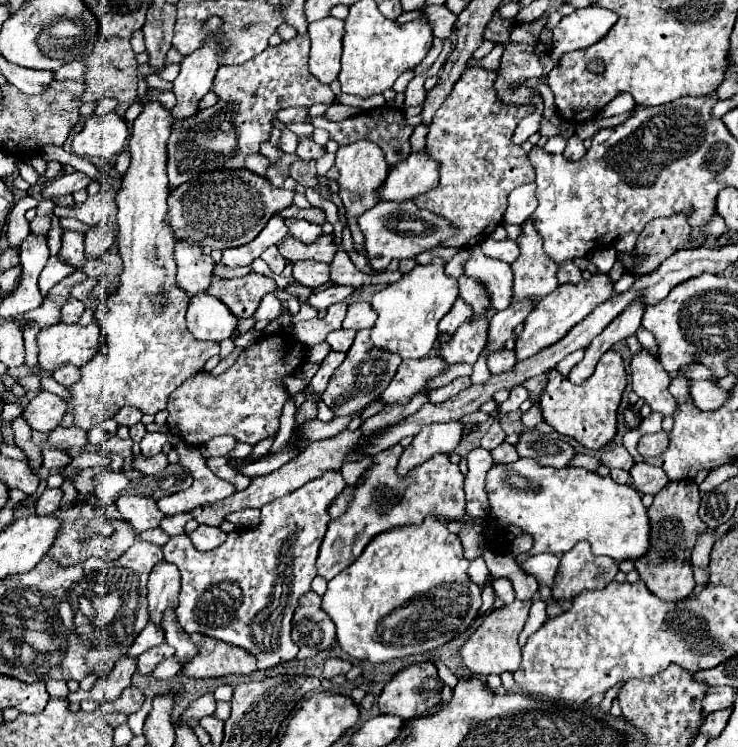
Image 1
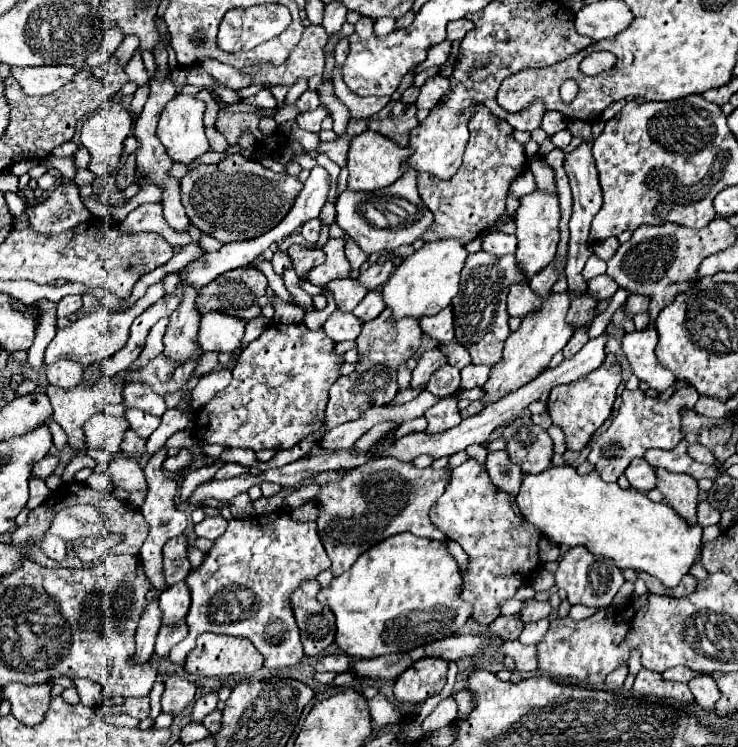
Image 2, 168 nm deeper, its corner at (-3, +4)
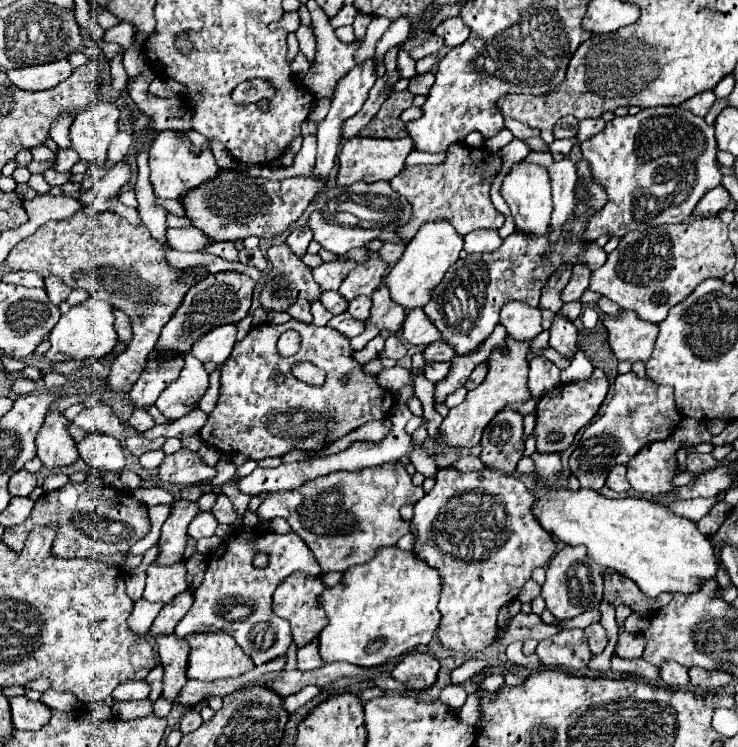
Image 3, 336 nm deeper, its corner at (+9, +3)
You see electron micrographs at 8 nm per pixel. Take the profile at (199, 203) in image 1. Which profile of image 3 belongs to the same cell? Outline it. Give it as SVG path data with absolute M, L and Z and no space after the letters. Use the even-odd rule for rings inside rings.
M222 170L216 180L188 192L182 202L192 224L212 240L220 238L220 242L234 242L248 236L272 238L282 234L292 222L296 222L324 186L326 180L320 180L316 176L296 176L276 182Z

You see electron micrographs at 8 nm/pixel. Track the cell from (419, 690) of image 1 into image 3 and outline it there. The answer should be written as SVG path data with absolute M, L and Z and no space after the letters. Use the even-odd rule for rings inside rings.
M412 650L396 662L396 666L392 668L392 676L394 680L400 680L410 688L426 690L436 682L438 668L440 664L434 654Z

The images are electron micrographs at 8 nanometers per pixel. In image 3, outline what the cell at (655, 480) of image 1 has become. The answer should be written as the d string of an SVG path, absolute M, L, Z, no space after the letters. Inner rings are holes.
M614 466L606 478L606 486L614 492L628 492L630 484L626 480L626 466Z

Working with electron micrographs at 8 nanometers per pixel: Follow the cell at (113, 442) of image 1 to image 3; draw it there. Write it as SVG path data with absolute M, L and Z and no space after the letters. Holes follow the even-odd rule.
M164 436L160 438L154 438L154 440L146 440L146 438L127 438L126 439L126 448L134 454L136 457L140 457L142 452L148 452L151 450L158 450L162 448L162 444L166 442Z

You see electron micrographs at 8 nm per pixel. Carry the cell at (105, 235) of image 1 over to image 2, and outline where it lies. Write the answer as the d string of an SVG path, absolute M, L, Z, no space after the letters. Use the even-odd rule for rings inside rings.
M144 203L136 207L122 223L120 223L122 233L140 233L140 231L156 231L160 233L170 245L174 247L184 247L192 239L188 233L180 235L176 233L162 217L162 205L160 203Z

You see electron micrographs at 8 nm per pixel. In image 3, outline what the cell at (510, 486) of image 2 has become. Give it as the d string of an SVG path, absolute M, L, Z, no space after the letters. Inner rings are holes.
M468 454L468 456L462 456L460 460L456 460L456 462L452 464L452 468L460 470L460 472L470 472L470 470L484 470L484 464L480 462L480 458Z

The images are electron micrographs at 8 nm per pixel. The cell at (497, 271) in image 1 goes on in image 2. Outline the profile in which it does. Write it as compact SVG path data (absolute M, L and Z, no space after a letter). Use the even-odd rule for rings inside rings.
M512 283L510 291L508 291L508 313L512 317L520 317L526 313L532 313L540 307L540 299L532 293L532 289L524 283Z

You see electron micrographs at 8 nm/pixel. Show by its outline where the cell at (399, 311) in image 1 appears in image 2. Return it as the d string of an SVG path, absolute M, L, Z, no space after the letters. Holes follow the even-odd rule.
M440 239L434 243L426 243L412 257L404 259L382 287L382 299L392 311L392 321L400 321L404 317L422 319L448 307L452 297L458 293L460 271L464 267L466 255L468 251L456 239Z

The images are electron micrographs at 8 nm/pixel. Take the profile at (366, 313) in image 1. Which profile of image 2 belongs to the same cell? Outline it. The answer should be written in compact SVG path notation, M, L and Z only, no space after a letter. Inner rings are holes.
M368 291L366 293L366 297L356 305L356 309L352 311L360 321L372 321L372 319L376 319L382 311L386 309L386 305L384 305L384 301L382 301L382 295L380 295L380 291Z

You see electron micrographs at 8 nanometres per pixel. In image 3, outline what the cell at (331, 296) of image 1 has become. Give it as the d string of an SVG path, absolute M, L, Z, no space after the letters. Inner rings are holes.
M384 242L382 244L382 250L380 250L380 256L392 266L400 260L400 256L404 254L404 244L394 244L394 242Z

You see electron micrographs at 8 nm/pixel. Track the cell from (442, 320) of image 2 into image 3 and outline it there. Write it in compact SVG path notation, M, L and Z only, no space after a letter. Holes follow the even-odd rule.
M414 308L414 310L410 310L410 314L406 316L406 320L402 324L402 336L406 342L410 342L414 346L428 346L440 338L440 332L422 312L422 308Z

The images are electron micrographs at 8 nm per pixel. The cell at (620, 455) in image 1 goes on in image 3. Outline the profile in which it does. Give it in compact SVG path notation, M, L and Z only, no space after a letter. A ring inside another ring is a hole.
M634 372L618 374L614 382L614 396L608 402L604 414L588 424L582 432L578 446L570 456L570 470L580 480L580 486L600 492L606 482L608 470L620 462L628 462L646 444L666 440L678 426L680 414L674 408L672 388L654 386L646 378L638 378Z

